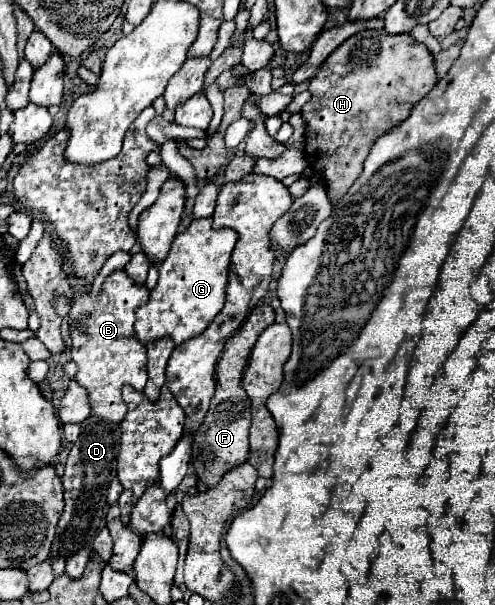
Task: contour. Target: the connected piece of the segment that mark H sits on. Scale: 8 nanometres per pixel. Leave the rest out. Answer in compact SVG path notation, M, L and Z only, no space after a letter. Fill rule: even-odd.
M365 30L345 40L317 68L309 80L311 100L303 106L305 160L325 184L331 204L337 204L359 178L363 156L379 132L399 124L409 110L437 84L433 56L409 34L387 36L383 30Z

